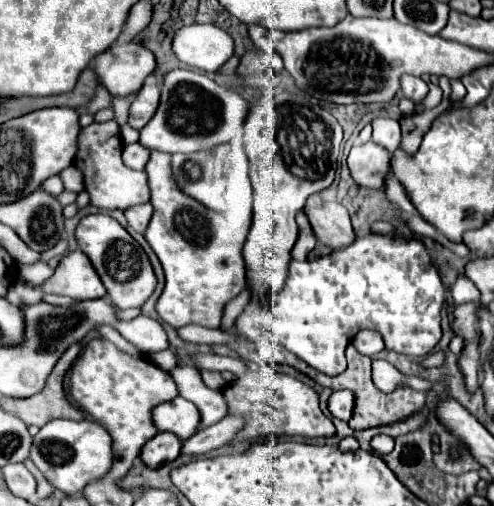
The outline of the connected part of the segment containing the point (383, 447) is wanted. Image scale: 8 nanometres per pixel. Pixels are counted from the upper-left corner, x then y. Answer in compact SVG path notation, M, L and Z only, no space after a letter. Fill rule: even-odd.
M380 434L380 436L374 436L372 442L370 442L372 450L378 452L378 454L390 454L392 448L394 448L394 438L386 436L386 434Z

